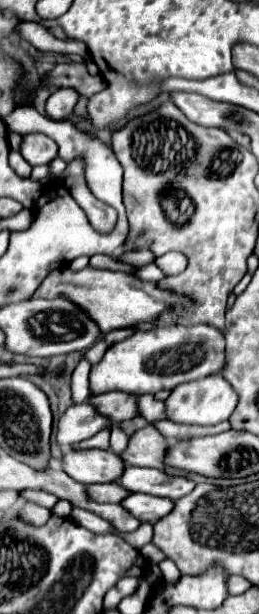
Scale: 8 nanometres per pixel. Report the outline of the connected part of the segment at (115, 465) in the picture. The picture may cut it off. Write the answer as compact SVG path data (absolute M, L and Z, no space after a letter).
M69 449L63 455L63 471L79 483L111 483L121 477L125 463L117 453L103 449Z

